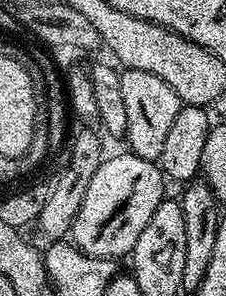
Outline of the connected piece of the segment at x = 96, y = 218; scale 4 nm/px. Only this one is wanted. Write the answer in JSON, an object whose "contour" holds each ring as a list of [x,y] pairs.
{"contour":[[[129,152],[103,157],[96,176],[88,184],[88,192],[84,192],[84,200],[80,200],[69,237],[88,256],[122,260],[125,254],[133,255],[140,232],[144,232],[148,220],[152,220],[152,212],[167,197],[166,186],[167,179],[157,161]]]}

